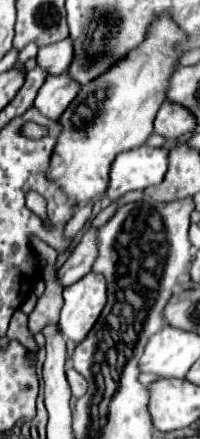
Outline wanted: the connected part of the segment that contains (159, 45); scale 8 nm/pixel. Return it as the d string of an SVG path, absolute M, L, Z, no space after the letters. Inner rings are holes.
M171 17L155 19L143 41L145 45L139 45L135 53L103 73L99 81L81 87L79 95L61 115L61 133L51 153L47 177L63 189L73 209L101 199L109 187L109 169L115 155L125 149L141 147L151 135L153 119L167 93L169 75L179 59L171 53L179 37L183 37L183 33L179 33Z

